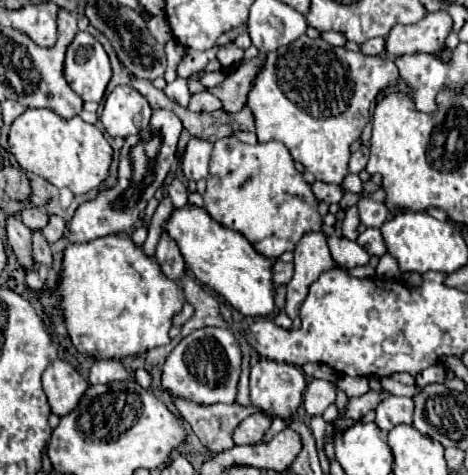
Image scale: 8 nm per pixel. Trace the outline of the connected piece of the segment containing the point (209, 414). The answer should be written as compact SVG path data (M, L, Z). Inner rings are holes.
M174 398L174 404L180 410L180 414L190 422L194 434L200 438L200 442L210 452L222 452L222 450L232 448L234 446L232 432L244 420L244 416L250 416L254 412L262 412L254 406L248 406L244 410L238 402L198 406L194 402Z

